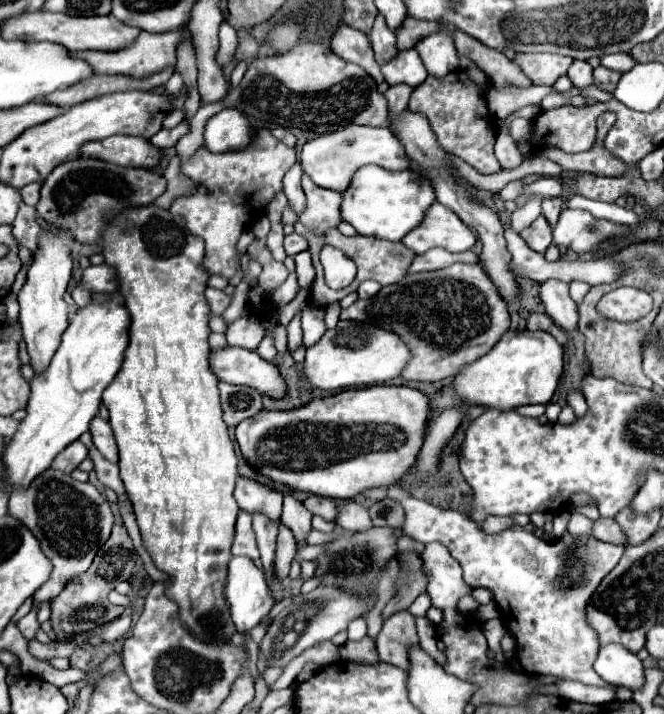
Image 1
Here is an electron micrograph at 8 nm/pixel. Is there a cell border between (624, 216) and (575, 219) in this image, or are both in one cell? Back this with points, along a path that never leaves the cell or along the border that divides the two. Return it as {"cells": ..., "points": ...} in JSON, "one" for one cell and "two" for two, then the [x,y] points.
{"cells":"two","points":[[565,207],[571,209],[587,210],[588,212],[591,212],[597,219],[609,220],[614,224],[627,226],[630,230]]}

